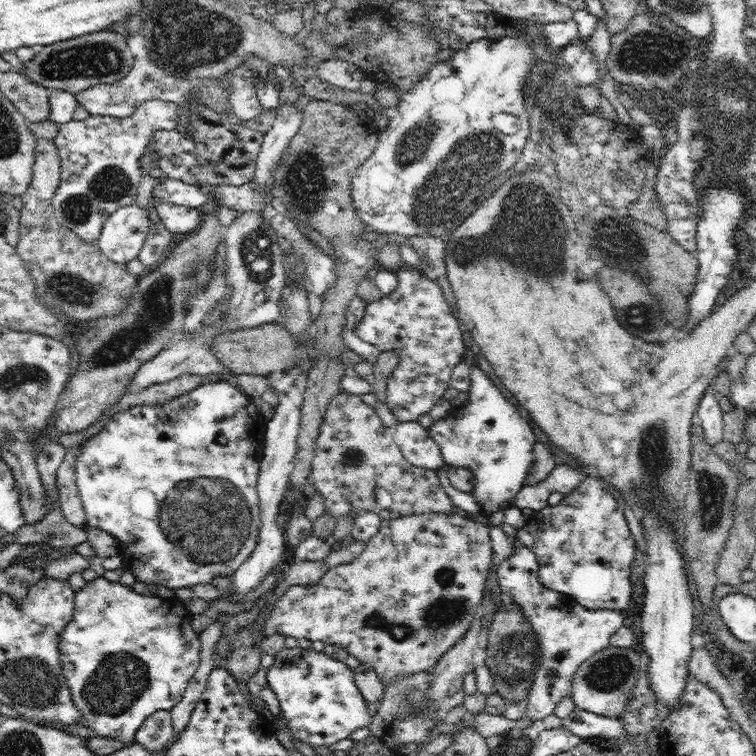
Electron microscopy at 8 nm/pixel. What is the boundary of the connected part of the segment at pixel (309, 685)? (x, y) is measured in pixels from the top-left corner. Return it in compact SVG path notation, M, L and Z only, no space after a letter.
M300 646L282 648L274 654L273 665L267 669L266 684L276 693L281 714L293 732L293 737L310 746L332 748L338 740L348 738L354 730L369 727L372 715L366 707L355 681L354 669L323 651Z

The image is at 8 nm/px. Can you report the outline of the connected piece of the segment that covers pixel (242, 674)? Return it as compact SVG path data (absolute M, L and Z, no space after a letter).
M255 644L237 646L224 660L224 667L238 681L247 684L248 680L258 672L261 667L260 658L262 649Z

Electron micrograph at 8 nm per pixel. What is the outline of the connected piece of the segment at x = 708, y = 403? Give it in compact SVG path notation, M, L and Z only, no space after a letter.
M710 389L700 399L696 416L700 417L704 439L712 445L723 439L723 412Z

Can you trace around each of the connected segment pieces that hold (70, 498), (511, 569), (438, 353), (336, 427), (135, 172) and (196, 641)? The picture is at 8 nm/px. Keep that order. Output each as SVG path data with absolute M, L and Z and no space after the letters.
M86 440L83 441L79 446L66 450L66 456L64 456L64 460L62 460L62 464L60 464L59 470L57 471L57 488L59 489L59 502L61 505L61 510L66 518L66 521L74 526L77 526L78 528L86 530L86 528L88 528L87 517L75 482L76 457L78 456L79 450L84 442L86 442Z
M516 538L512 556L504 559L497 568L497 577L501 592L505 600L515 602L528 621L532 622L532 628L537 631L538 642L541 648L541 661L538 670L535 672L535 681L532 683L529 698L527 699L526 717L531 724L546 718L553 713L553 710L560 704L562 698L571 694L573 676L579 664L588 660L596 651L602 650L610 645L610 636L623 626L624 618L618 610L589 610L581 606L578 601L567 594L556 592L542 586L539 581L539 566L536 556Z
M402 266L394 274L398 278L396 290L367 305L364 316L355 326L355 333L362 340L376 345L380 351L398 353L400 362L387 378L385 403L399 422L412 422L417 421L422 413L428 413L443 398L445 390L451 386L454 367L464 358L465 344L459 321L453 309L446 303L443 290L436 281L422 275L420 268L416 266Z
M345 391L332 398L320 424L310 474L316 492L324 499L325 513L338 520L347 515L354 517L360 513L374 512L380 516L381 521L386 522L416 514L453 514L453 503L441 486L437 470L424 470L410 464L395 443L394 435L394 429L384 426L373 405L364 403L360 395Z
M162 99L147 100L137 106L135 111L124 118L114 116L88 115L84 120L71 120L59 126L58 133L53 139L60 155L60 182L56 189L52 208L57 221L72 229L86 242L97 242L101 234L103 222L108 220L120 207L135 202L138 185L142 178L140 158L151 142L153 133L158 130L173 130L177 124L178 105Z
M97 577L94 580L88 581L75 596L75 610L72 622L65 627L61 634L59 642L60 662L64 676L67 678L69 689L71 690L72 700L75 702L77 710L80 711L82 724L92 728L94 734L98 737L113 738L122 742L134 743L134 736L138 732L138 728L142 726L142 722L154 714L157 710L171 710L176 706L183 697L184 691L191 681L192 676L198 668L201 661L201 640L199 634L192 628L193 615L177 598L163 599L156 594L140 594L133 588L122 585L120 581L112 582L104 577Z

